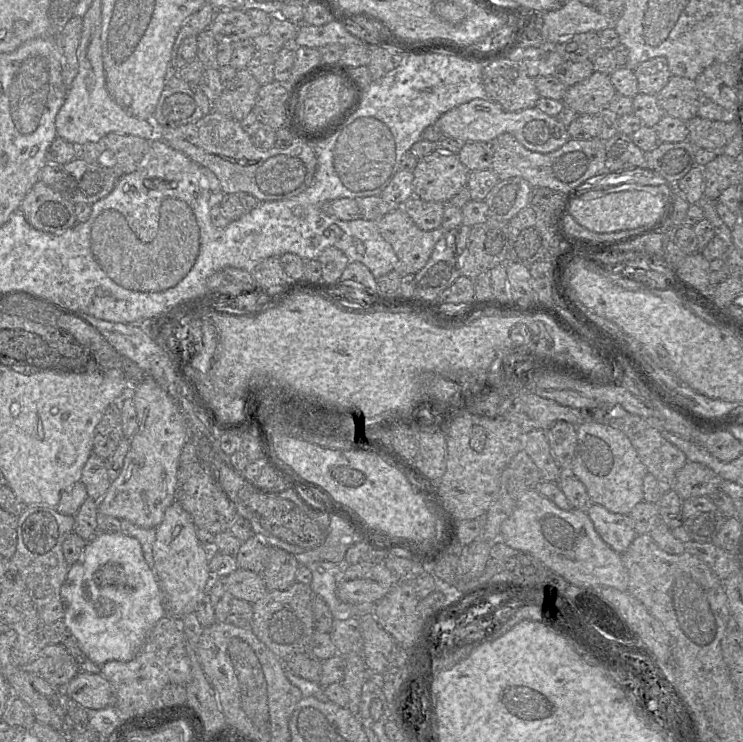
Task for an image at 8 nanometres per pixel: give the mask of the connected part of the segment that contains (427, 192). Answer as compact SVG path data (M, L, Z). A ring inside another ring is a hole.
M433 151L418 158L413 170L413 196L428 202L447 203L467 186L469 173L457 154Z

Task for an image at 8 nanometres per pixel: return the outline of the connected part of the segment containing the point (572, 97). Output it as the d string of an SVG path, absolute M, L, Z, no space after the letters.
M594 71L587 79L566 88L565 107L579 114L604 114L616 94L610 76Z

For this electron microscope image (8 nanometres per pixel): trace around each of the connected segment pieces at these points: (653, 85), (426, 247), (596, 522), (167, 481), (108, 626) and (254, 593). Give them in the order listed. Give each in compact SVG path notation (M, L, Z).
M653 58L639 64L634 70L638 93L657 95L668 83L671 72L665 58Z
M396 207L377 223L381 236L397 255L402 274L418 273L445 232L441 227L430 231L420 229L402 207Z
M590 497L589 505L586 507L585 511L602 540L619 554L623 554L637 536L633 527L633 521L629 515L612 513L599 504L591 503Z
M152 377L130 384L133 386L138 429L130 438L130 449L120 475L98 502L98 511L141 528L156 529L166 509L175 501L180 455L189 439L188 424L176 400Z
M98 532L91 540L87 541L81 558L69 567L66 579L60 588L60 596L64 605L63 621L69 631L69 634L73 635L77 639L86 657L97 665L103 665L111 660L128 662L134 659L141 651L152 628L161 618L166 616L164 593L161 590L155 571L151 570L146 563L138 540L122 532Z
M240 568L224 577L223 584L232 597L250 604L256 603L268 593L261 574Z

